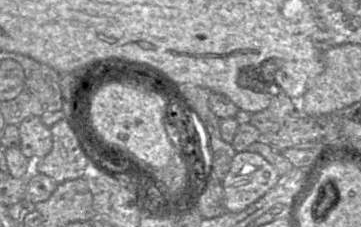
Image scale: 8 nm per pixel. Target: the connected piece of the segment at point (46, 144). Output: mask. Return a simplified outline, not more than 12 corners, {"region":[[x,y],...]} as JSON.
{"region":[[41,116],[19,125],[20,149],[40,160],[52,149],[50,128]]}

